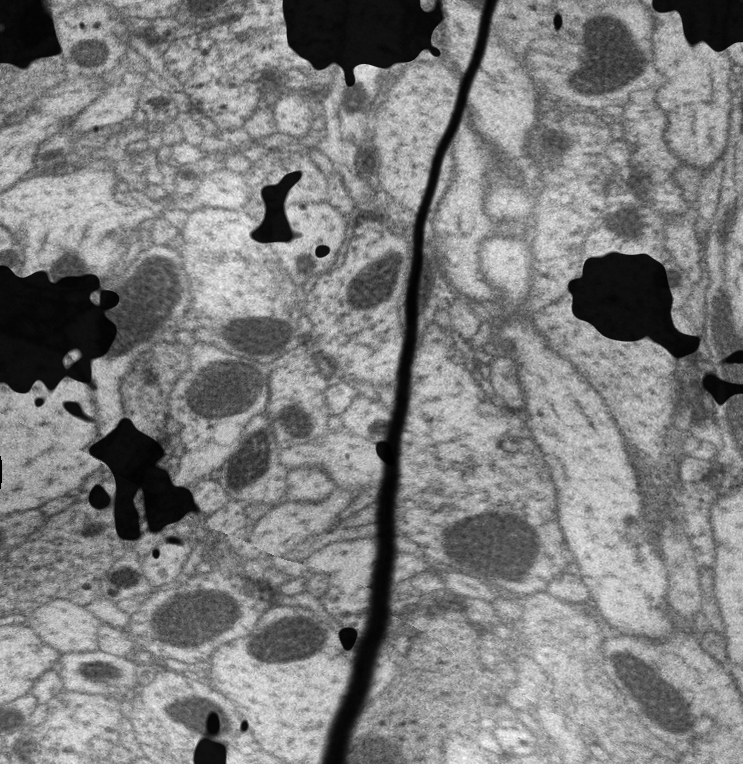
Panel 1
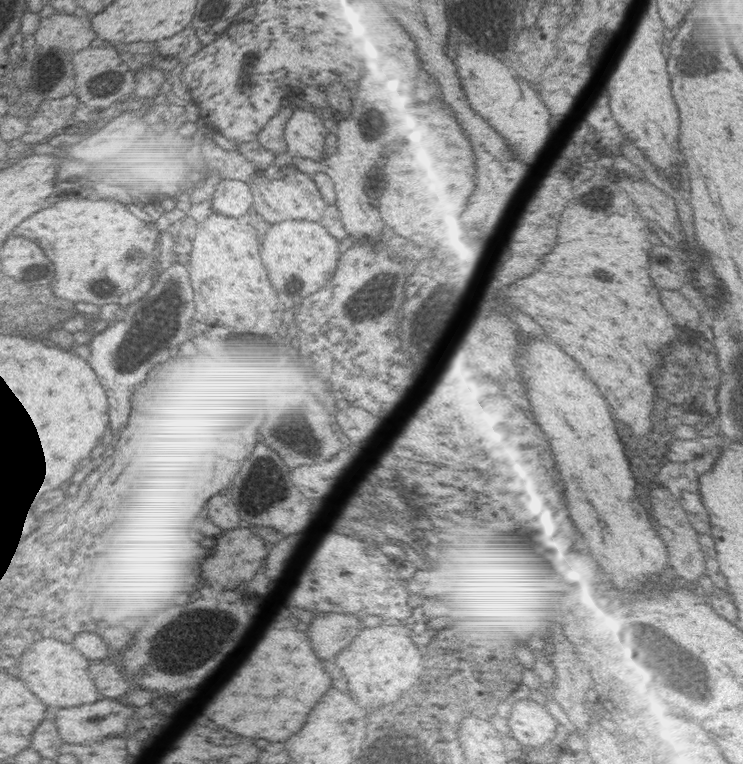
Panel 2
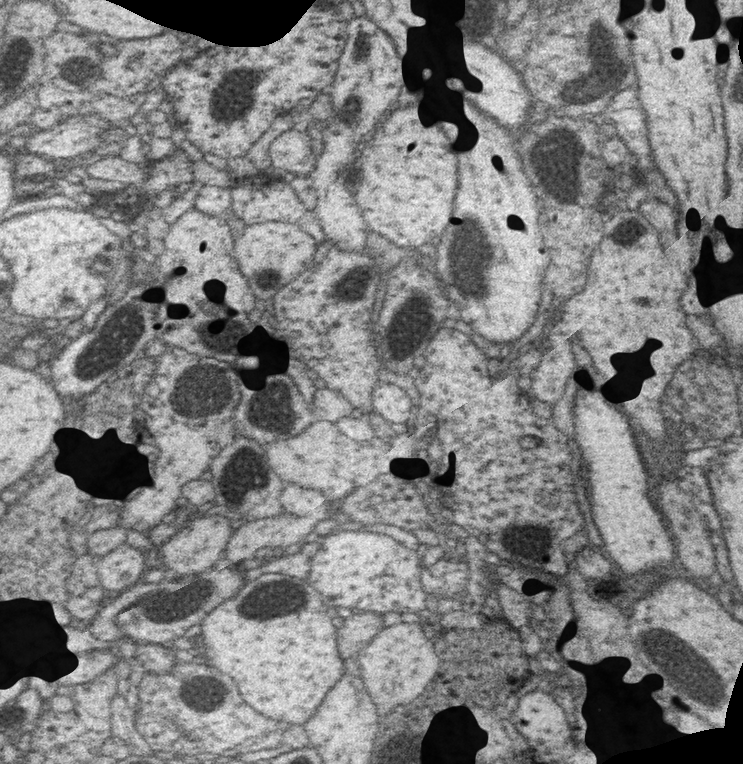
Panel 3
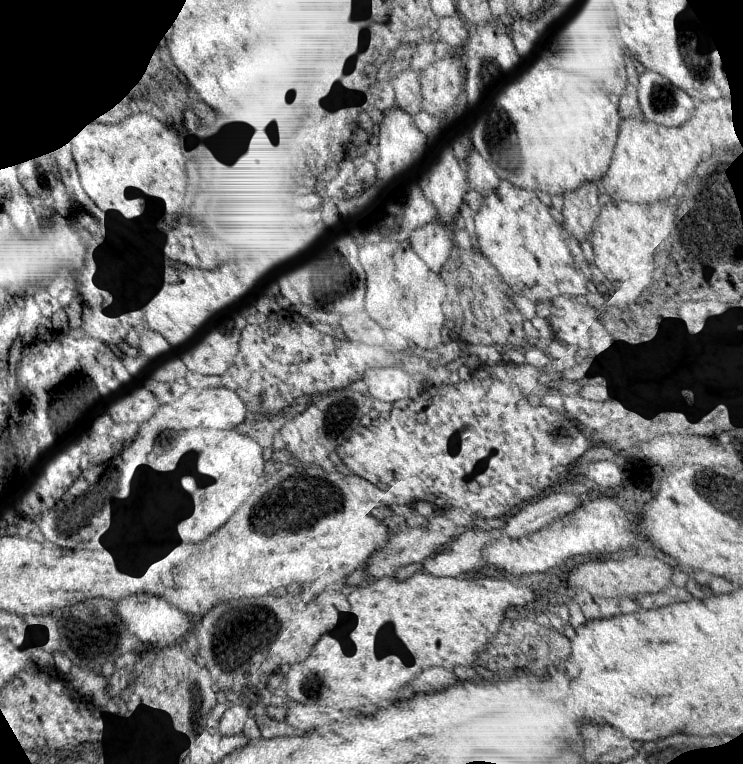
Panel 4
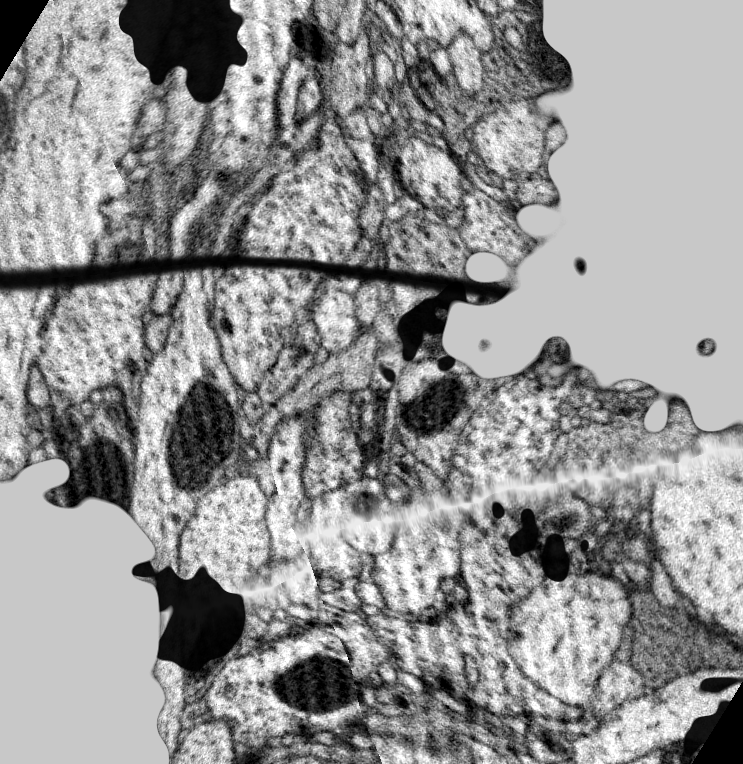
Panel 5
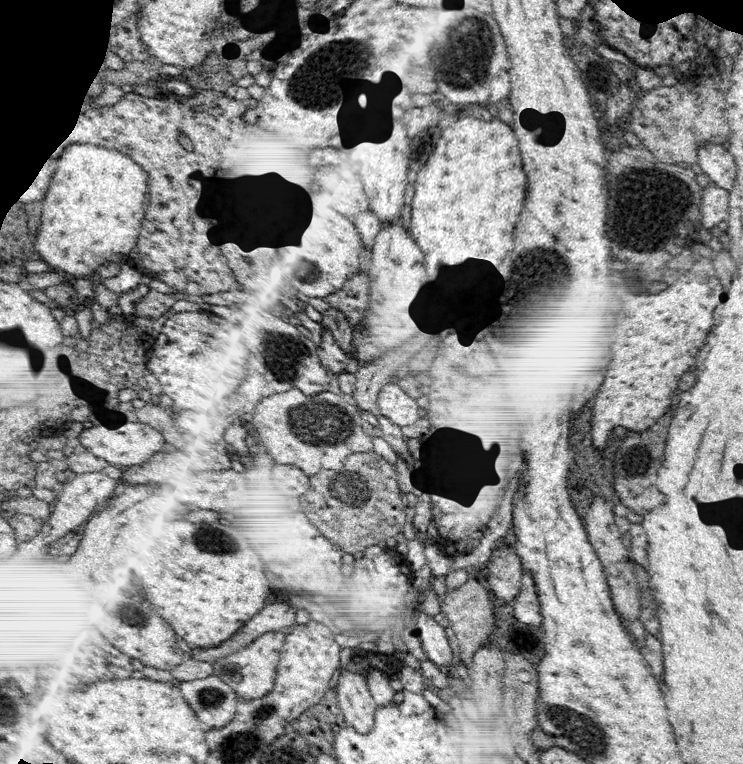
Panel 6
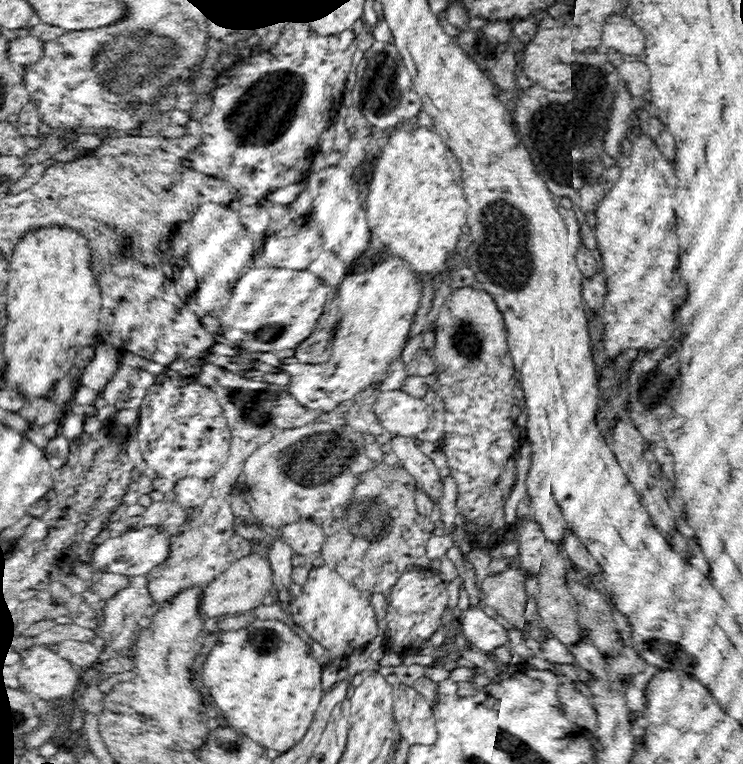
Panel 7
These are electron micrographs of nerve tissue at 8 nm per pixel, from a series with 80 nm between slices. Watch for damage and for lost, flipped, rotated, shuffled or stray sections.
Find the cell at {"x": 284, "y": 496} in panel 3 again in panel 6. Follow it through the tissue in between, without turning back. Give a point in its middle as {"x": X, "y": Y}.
{"x": 291, "y": 481}

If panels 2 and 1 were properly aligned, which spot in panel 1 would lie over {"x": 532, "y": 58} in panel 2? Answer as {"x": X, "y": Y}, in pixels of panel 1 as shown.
{"x": 514, "y": 20}

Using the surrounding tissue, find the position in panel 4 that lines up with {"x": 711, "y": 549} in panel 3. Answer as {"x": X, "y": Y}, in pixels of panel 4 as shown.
{"x": 660, "y": 590}

